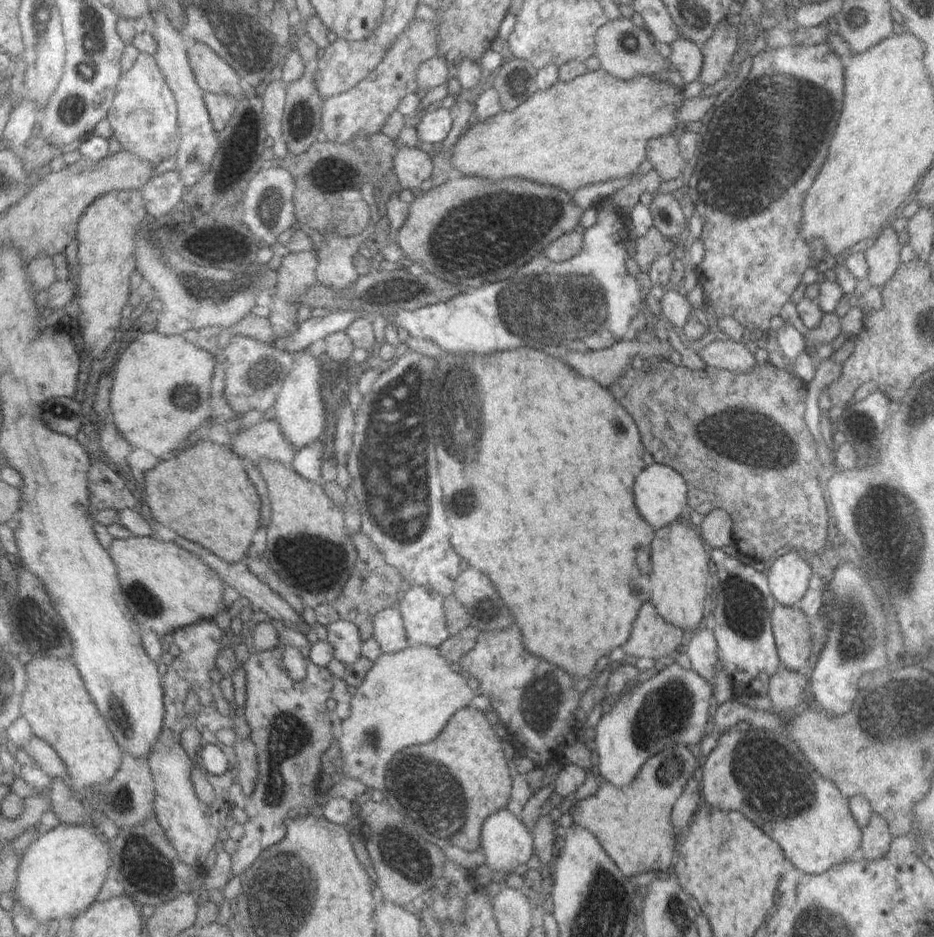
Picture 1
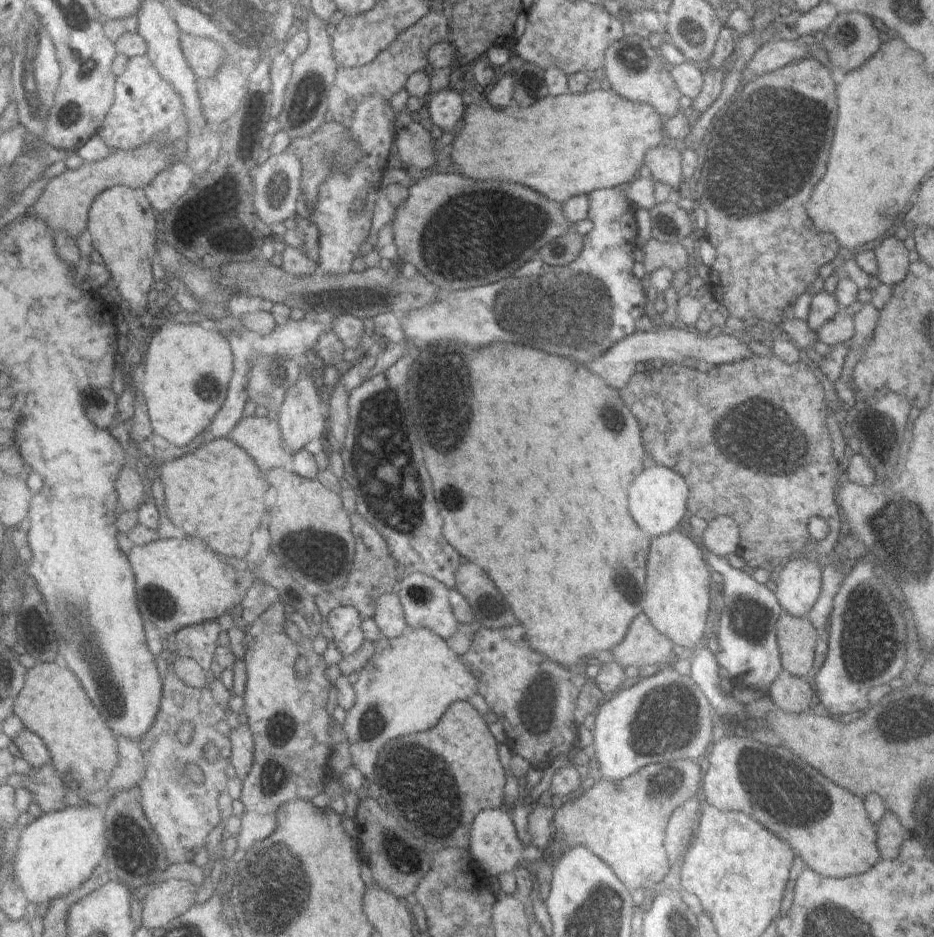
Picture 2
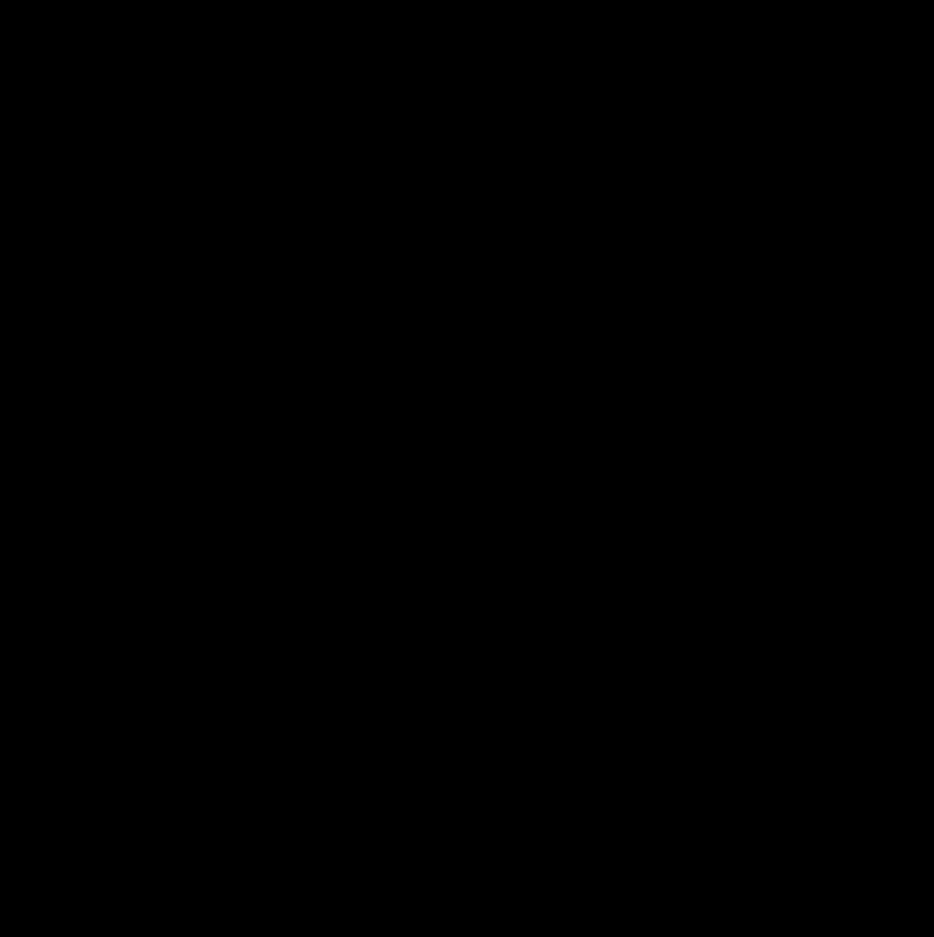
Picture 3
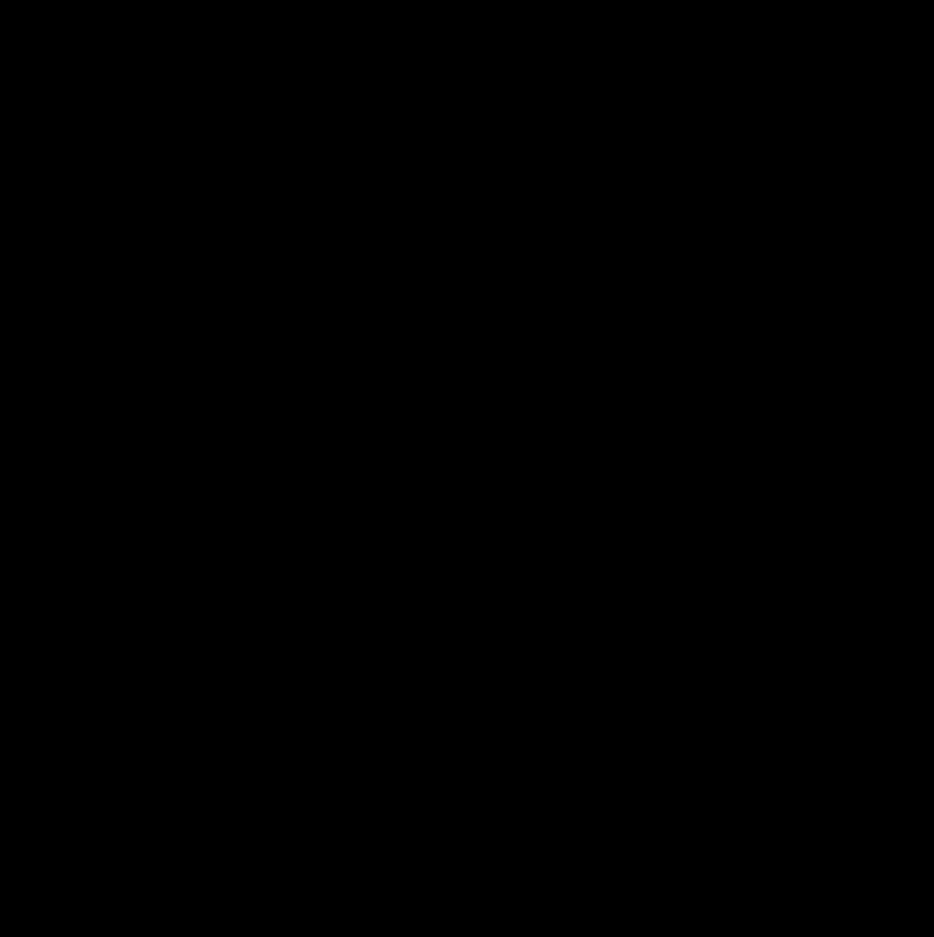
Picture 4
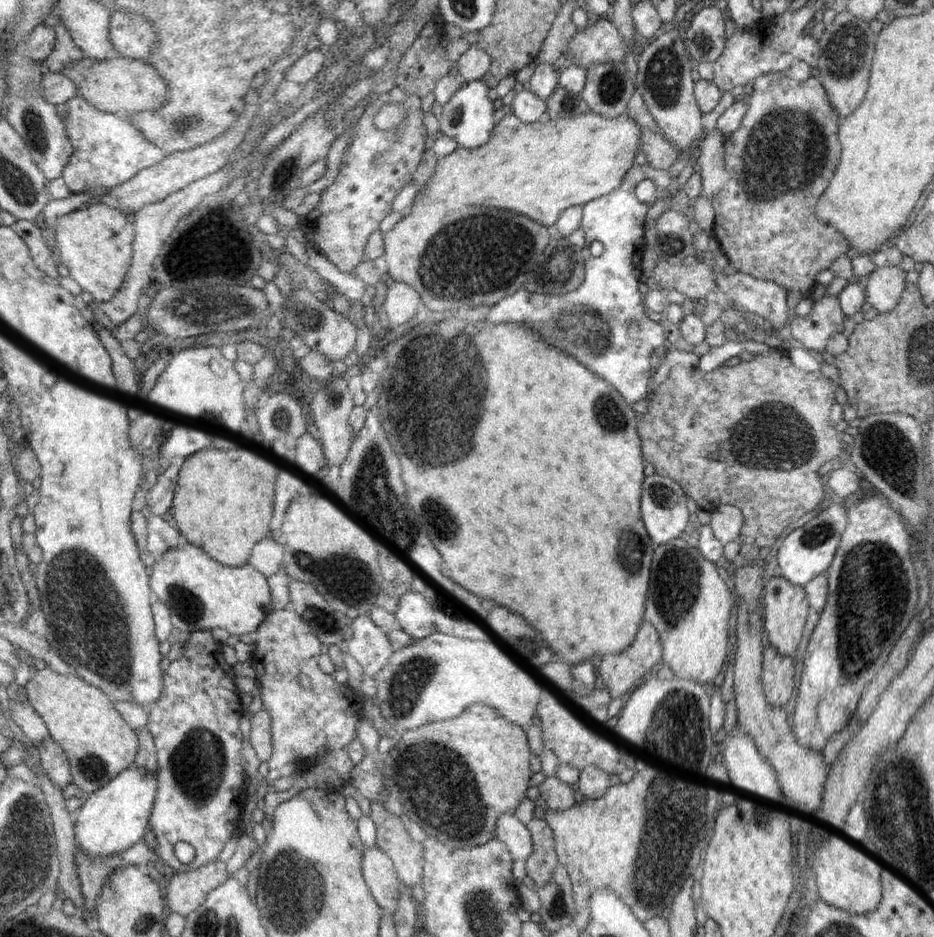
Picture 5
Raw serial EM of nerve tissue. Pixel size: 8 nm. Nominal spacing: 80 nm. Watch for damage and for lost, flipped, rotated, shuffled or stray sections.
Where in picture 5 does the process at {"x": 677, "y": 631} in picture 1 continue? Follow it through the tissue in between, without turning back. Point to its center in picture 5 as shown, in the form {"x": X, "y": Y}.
{"x": 644, "y": 651}

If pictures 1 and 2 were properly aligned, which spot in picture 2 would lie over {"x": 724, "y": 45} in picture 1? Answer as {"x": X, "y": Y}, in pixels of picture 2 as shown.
{"x": 721, "y": 61}

